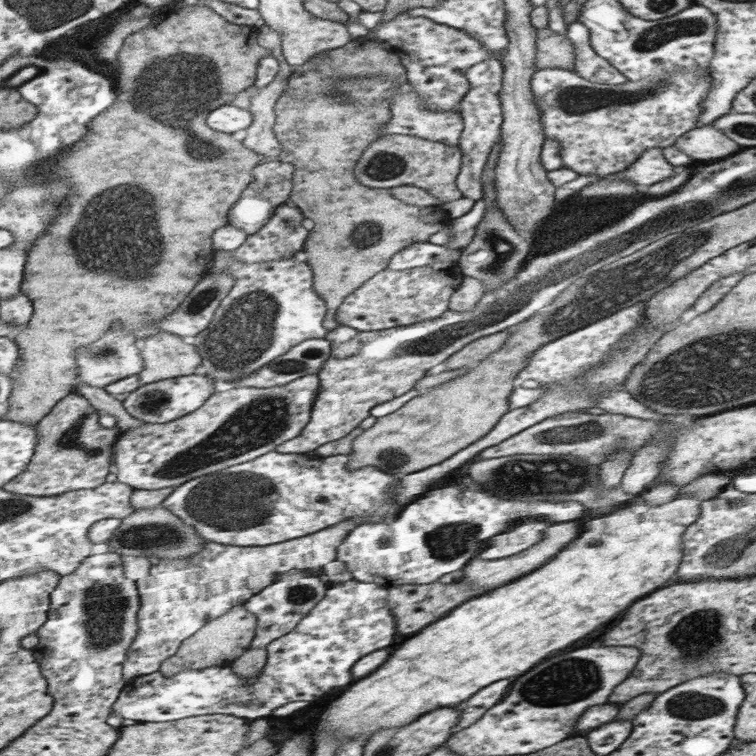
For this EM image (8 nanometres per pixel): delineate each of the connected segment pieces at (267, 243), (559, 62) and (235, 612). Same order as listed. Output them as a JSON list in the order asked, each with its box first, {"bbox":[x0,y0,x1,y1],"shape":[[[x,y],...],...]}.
[{"bbox":[233,206,308,263],"shape":[[[278,206],[266,224],[258,232],[248,235],[246,242],[233,251],[237,263],[260,263],[293,256],[302,248],[308,234],[302,220],[298,208]]]},{"bbox":[537,27,574,70],"shape":[[[549,27],[538,29],[537,69],[564,68],[574,70],[574,44],[567,35],[555,33]]]},{"bbox":[160,605,257,677],"shape":[[[238,605],[226,612],[226,615],[206,623],[200,631],[187,639],[177,651],[177,655],[173,655],[161,664],[160,672],[164,677],[172,677],[188,670],[203,670],[236,662],[246,650],[249,650],[256,634],[257,616],[244,605]]]}]

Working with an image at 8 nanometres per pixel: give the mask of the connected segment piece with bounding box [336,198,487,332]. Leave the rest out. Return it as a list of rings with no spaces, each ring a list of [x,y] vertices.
[[[478,199],[468,214],[450,221],[452,241],[445,246],[430,242],[415,243],[398,252],[386,270],[367,280],[341,303],[337,321],[359,331],[377,331],[395,326],[416,324],[424,320],[438,319],[450,310],[453,293],[460,287],[464,274],[460,271],[457,254],[470,245],[476,226],[487,210],[484,199]]]

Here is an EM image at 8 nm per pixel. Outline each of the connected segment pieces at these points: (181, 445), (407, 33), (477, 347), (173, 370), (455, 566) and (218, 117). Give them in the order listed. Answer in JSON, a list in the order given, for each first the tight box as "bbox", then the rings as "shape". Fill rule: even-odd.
[{"bbox":[113,374,320,490],"shape":[[[308,374],[272,388],[252,386],[233,388],[214,393],[204,406],[189,415],[169,423],[145,423],[129,431],[122,432],[116,442],[113,468],[117,481],[130,485],[133,490],[156,490],[177,487],[198,476],[212,474],[228,467],[258,459],[275,450],[286,441],[301,435],[310,421],[311,410],[318,395],[320,378],[318,374]]]},{"bbox":[372,12,503,111],"shape":[[[406,12],[372,30],[375,31],[372,40],[398,53],[406,68],[408,84],[434,111],[457,111],[458,103],[470,88],[466,71],[482,60],[494,56],[501,60],[503,56],[503,52],[492,53],[478,39],[468,37],[461,30],[438,24],[424,16],[410,16]]]},{"bbox":[444,330,510,370],"shape":[[[504,330],[493,335],[483,336],[481,339],[466,344],[461,351],[446,359],[446,364],[444,364],[446,368],[444,370],[470,367],[476,362],[483,361],[486,356],[490,356],[498,349],[502,349],[502,346],[508,340],[508,336],[510,336],[510,330]]]},{"bbox":[139,330,201,385],"shape":[[[158,330],[158,333],[146,336],[141,351],[146,359],[146,367],[139,374],[140,382],[147,385],[194,374],[196,367],[201,364],[200,351],[184,342],[181,336],[168,331]]]},{"bbox":[337,478,584,586],"shape":[[[462,478],[454,480],[452,484],[426,492],[418,502],[412,502],[404,508],[404,516],[398,514],[394,522],[386,523],[362,523],[354,528],[345,540],[337,548],[337,559],[344,562],[354,580],[366,580],[390,584],[390,586],[416,586],[436,582],[444,574],[450,574],[454,570],[460,570],[470,562],[478,550],[482,550],[484,542],[500,532],[506,532],[518,518],[522,516],[542,516],[548,522],[568,522],[580,518],[584,512],[584,505],[572,500],[566,502],[552,502],[552,500],[540,500],[540,502],[512,502],[512,500],[500,500],[490,496],[488,492],[480,490],[472,480]]]},{"bbox":[206,105,253,134],"shape":[[[222,105],[210,112],[206,124],[218,132],[232,134],[237,130],[247,129],[253,123],[253,114],[244,106]]]}]

